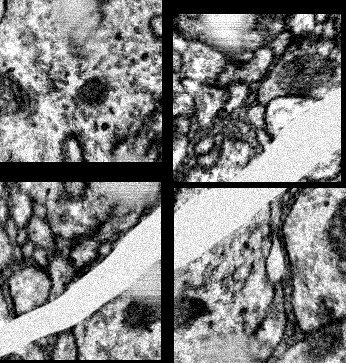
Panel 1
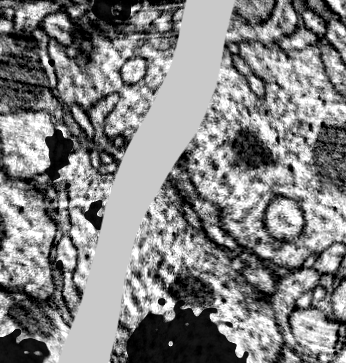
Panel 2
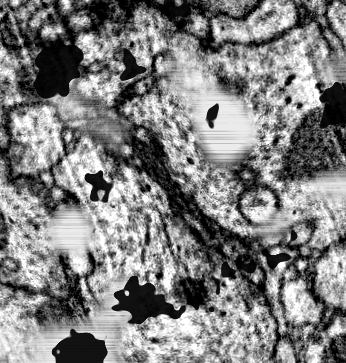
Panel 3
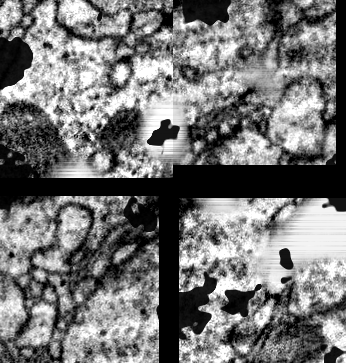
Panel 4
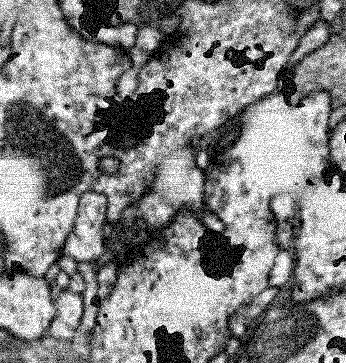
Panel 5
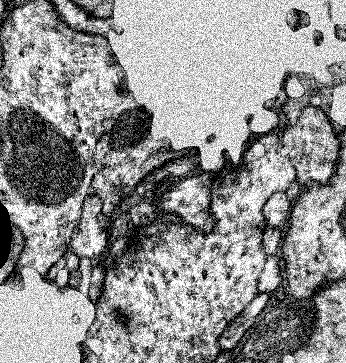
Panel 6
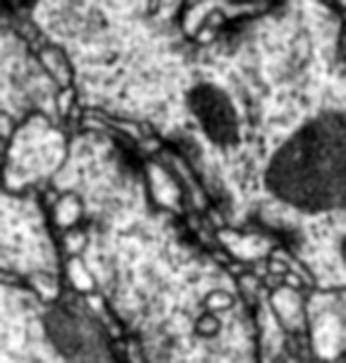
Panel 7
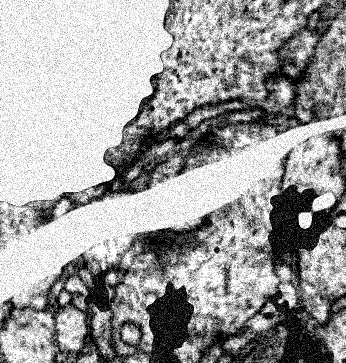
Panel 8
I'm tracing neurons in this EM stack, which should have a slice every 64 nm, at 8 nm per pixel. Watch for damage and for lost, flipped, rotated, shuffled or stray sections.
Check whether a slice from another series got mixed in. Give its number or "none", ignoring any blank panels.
none

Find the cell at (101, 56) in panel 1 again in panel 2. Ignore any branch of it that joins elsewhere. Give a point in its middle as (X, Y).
(309, 142)

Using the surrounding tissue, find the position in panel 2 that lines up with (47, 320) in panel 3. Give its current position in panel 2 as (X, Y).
(18, 315)

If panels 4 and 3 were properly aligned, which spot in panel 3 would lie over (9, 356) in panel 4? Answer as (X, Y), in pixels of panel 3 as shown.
(325, 336)

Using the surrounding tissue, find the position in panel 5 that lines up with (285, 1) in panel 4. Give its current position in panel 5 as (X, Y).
(313, 9)

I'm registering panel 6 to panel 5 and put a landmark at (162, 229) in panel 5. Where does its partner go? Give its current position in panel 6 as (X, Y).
(148, 226)

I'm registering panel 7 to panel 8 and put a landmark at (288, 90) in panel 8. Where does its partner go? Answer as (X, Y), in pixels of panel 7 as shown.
(64, 99)

